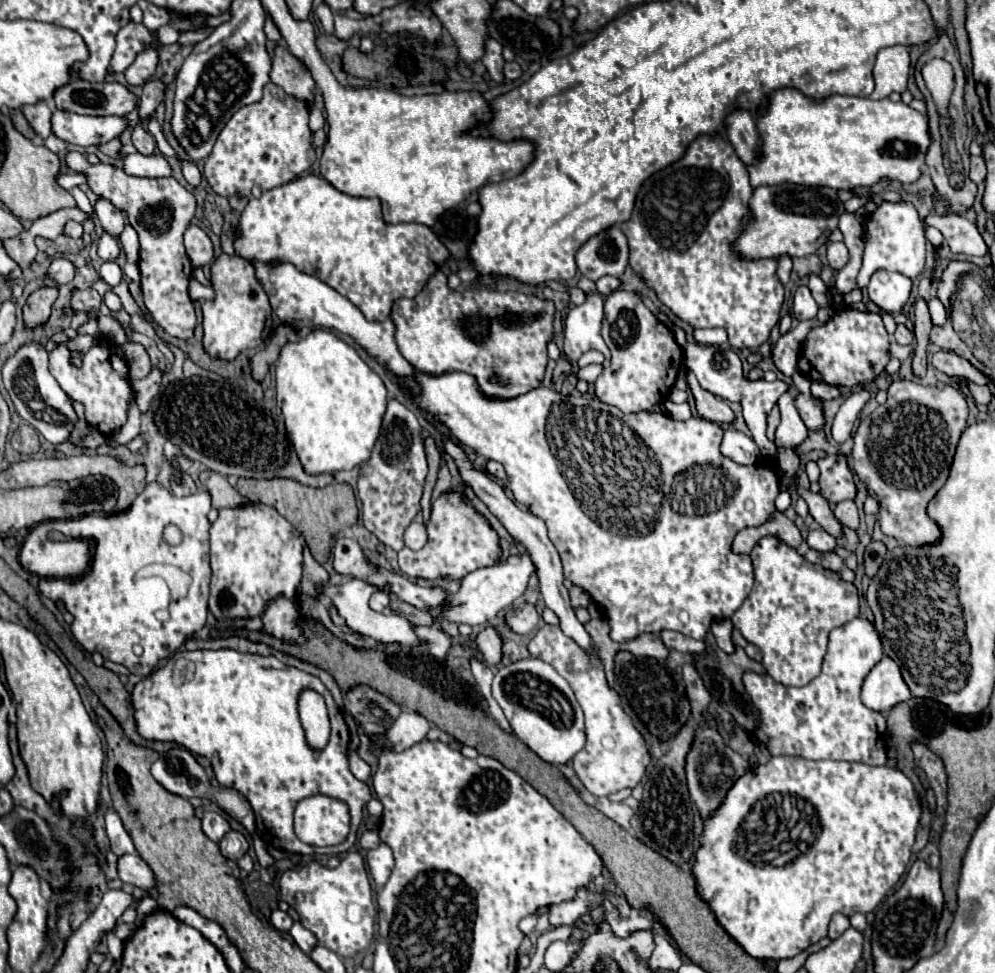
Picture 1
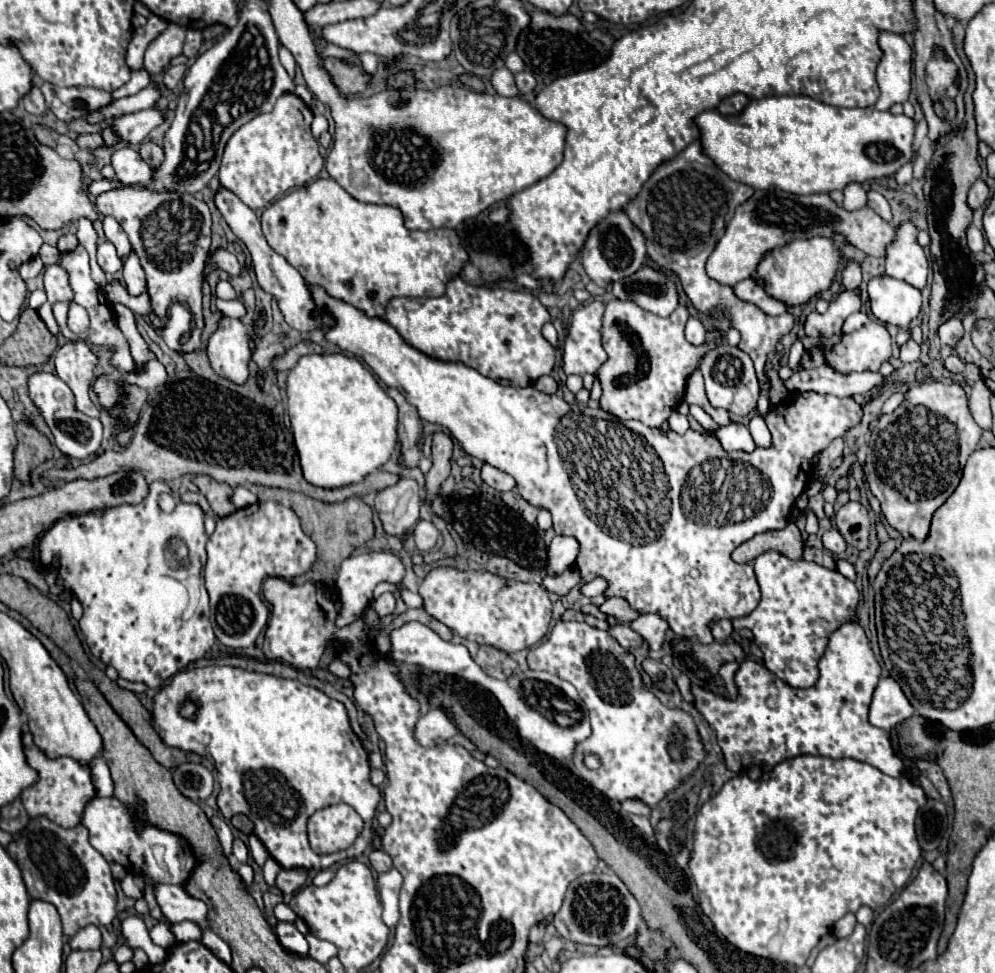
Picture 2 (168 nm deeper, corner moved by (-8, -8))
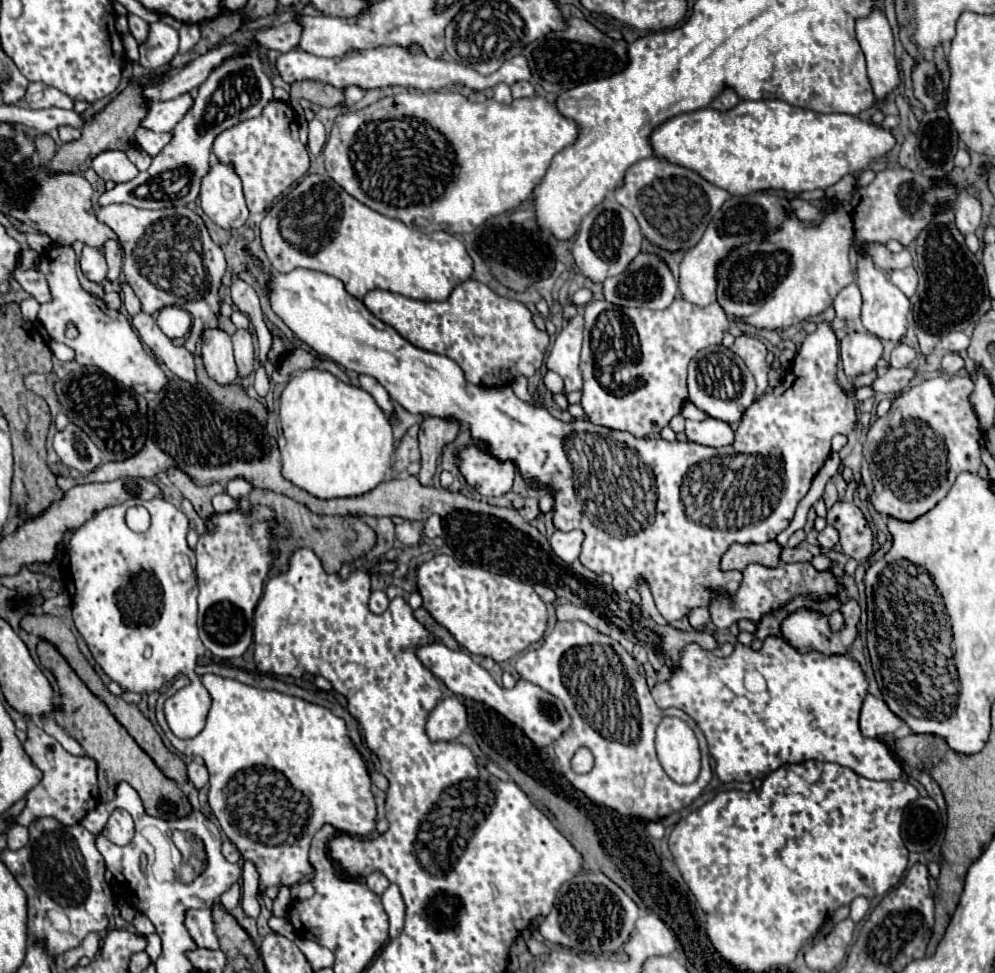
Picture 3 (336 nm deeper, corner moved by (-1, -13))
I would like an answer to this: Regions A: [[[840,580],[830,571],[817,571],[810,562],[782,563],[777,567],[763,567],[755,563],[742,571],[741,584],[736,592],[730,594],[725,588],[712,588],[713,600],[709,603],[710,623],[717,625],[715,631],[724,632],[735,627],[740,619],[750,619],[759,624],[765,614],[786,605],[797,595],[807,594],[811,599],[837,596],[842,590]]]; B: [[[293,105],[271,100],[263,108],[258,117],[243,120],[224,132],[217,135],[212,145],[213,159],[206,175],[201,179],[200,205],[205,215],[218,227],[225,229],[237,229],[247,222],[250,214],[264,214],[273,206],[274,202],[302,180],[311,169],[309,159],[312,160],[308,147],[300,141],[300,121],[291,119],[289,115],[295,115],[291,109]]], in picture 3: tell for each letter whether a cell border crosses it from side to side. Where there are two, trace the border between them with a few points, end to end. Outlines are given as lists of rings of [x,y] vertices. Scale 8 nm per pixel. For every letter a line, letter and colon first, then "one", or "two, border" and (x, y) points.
A: one
B: two, border (213, 159), (215, 158), (233, 166), (233, 170), (240, 179), (244, 200), (250, 213)

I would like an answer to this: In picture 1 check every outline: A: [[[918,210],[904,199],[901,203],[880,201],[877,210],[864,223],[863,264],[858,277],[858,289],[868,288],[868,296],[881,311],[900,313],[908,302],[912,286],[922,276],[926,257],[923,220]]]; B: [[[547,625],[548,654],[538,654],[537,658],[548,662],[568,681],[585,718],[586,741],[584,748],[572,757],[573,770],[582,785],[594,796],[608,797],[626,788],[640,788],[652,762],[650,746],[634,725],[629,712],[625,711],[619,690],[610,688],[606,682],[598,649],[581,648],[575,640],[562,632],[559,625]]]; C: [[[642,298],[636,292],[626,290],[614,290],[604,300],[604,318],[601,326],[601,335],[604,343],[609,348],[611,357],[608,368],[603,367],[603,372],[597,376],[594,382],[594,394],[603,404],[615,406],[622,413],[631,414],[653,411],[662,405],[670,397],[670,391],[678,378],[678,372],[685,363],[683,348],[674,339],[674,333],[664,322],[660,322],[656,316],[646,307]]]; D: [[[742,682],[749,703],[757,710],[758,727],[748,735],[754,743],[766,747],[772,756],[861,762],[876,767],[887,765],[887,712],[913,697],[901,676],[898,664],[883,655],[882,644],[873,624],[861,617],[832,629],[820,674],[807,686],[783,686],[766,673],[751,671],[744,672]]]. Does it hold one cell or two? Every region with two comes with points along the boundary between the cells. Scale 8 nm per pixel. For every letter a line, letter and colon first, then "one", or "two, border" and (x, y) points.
A: two, border (914, 281), (899, 271), (880, 268), (868, 280), (867, 287)
B: one
C: one
D: two, border (883, 655), (863, 679), (860, 688), (860, 699), (870, 709), (885, 715)

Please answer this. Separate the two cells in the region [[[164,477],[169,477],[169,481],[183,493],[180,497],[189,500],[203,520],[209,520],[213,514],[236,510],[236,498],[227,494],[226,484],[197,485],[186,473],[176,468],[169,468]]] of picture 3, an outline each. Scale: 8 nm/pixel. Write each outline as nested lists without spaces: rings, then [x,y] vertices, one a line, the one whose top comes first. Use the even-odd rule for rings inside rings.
[[[169,468],[165,472],[164,477],[169,477],[169,481],[183,493],[180,494],[180,497],[189,500],[197,515],[206,521],[215,514],[212,497],[226,492],[226,484],[213,483],[207,486],[197,485],[186,473],[176,468]]]
[[[223,492],[223,494],[218,494],[212,497],[212,504],[215,514],[236,510],[237,507],[236,498],[229,496],[227,492]]]

